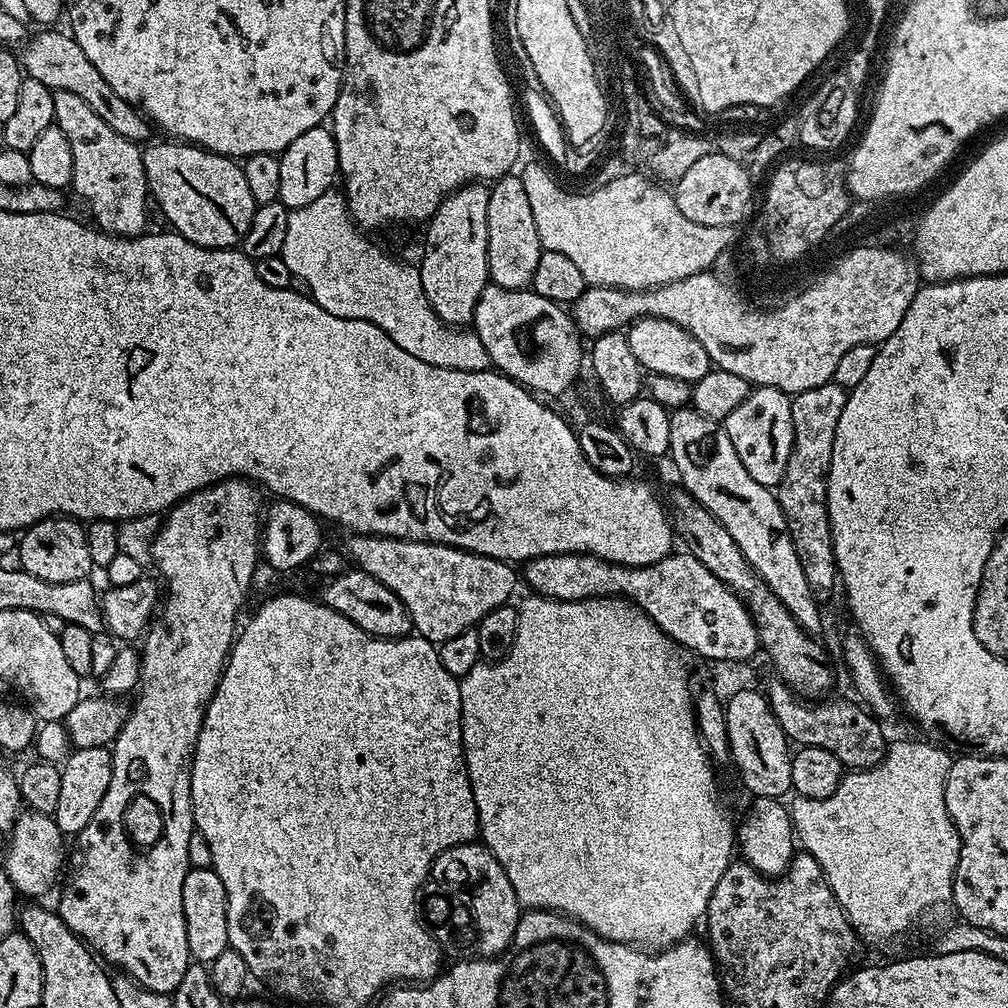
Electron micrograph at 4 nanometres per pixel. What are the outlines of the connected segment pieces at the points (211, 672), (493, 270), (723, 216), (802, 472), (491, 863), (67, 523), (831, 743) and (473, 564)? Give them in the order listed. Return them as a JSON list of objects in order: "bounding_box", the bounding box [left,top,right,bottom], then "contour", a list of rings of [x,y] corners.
[{"bounding_box":[58,478,262,994],"contour":[[[229,478],[210,484],[207,488],[199,488],[191,492],[188,497],[173,504],[170,511],[163,517],[160,533],[152,543],[152,558],[154,568],[160,571],[159,579],[166,595],[158,608],[158,615],[153,619],[146,635],[143,637],[142,655],[140,657],[140,680],[138,693],[140,697],[136,705],[131,705],[127,713],[122,730],[116,735],[111,745],[112,773],[110,786],[106,790],[106,798],[102,798],[102,806],[94,810],[94,818],[90,818],[88,825],[75,837],[76,840],[76,869],[68,876],[68,885],[60,892],[58,911],[62,922],[70,926],[75,936],[80,937],[97,957],[103,958],[109,965],[117,964],[119,971],[125,976],[133,976],[144,988],[155,992],[171,994],[175,992],[178,982],[182,982],[182,974],[186,974],[190,963],[188,943],[186,942],[186,918],[182,910],[182,882],[186,882],[189,870],[186,849],[190,846],[190,838],[194,831],[192,823],[192,799],[190,798],[190,778],[192,777],[192,756],[196,753],[198,734],[202,730],[204,711],[216,692],[220,676],[224,673],[224,665],[229,652],[232,651],[234,637],[238,632],[236,619],[240,616],[240,607],[252,588],[252,579],[256,576],[256,559],[262,556],[262,504],[260,508],[260,492],[253,481],[247,478]]]},{"bounding_box":[486,175,541,289],"contour":[[[519,175],[500,177],[490,188],[490,206],[486,206],[486,230],[488,231],[488,279],[503,288],[527,289],[534,278],[541,254],[538,226],[534,226],[534,210],[530,210],[530,198],[526,186],[522,186]]]},{"bounding_box":[674,153,752,226],"contour":[[[708,153],[674,184],[674,206],[687,222],[698,222],[702,226],[739,225],[752,196],[751,178],[748,169],[733,159],[722,153]]]},{"bounding_box":[775,382,847,598],"contour":[[[835,382],[814,386],[814,390],[792,396],[794,446],[790,450],[790,462],[786,462],[786,474],[782,474],[775,489],[776,501],[784,511],[802,570],[806,570],[806,582],[810,582],[810,590],[817,598],[824,598],[838,588],[828,517],[828,471],[834,450],[834,430],[838,430],[838,417],[842,414],[842,406],[846,406],[847,397],[846,389]]]},{"bounding_box":[430,842,522,957],"contour":[[[480,842],[454,846],[433,862],[430,876],[453,897],[464,896],[468,912],[472,915],[472,924],[476,927],[481,957],[501,956],[512,945],[522,915],[522,905],[514,894],[514,886],[510,886],[510,878],[506,878],[506,870],[502,870],[498,858],[494,858],[489,848]]]},{"bounding_box":[19,516,94,584],"contour":[[[48,516],[37,524],[31,524],[23,529],[19,537],[19,567],[34,574],[34,578],[42,578],[51,584],[89,579],[94,565],[90,558],[90,546],[86,546],[84,530],[85,525],[70,516]]]},{"bounding_box":[766,678,890,770],"contour":[[[772,678],[766,687],[766,695],[768,705],[774,710],[774,718],[778,718],[778,726],[782,726],[793,745],[830,750],[830,754],[834,754],[834,758],[838,758],[838,762],[848,770],[873,768],[882,762],[888,752],[890,740],[884,737],[884,728],[880,725],[883,723],[867,708],[851,699],[828,698],[823,702],[809,702],[798,698],[797,692],[779,678]]]},{"bounding_box":[343,534,518,646],"contour":[[[352,534],[347,537],[343,551],[353,560],[361,572],[369,572],[382,586],[394,590],[406,606],[412,619],[412,627],[425,640],[439,646],[450,638],[462,634],[468,628],[475,628],[481,618],[490,614],[498,606],[509,603],[512,591],[518,584],[518,572],[507,560],[495,560],[489,556],[480,556],[477,552],[467,552],[464,548],[451,548],[449,544],[430,544],[423,540],[395,540],[392,536],[362,536]]]}]

